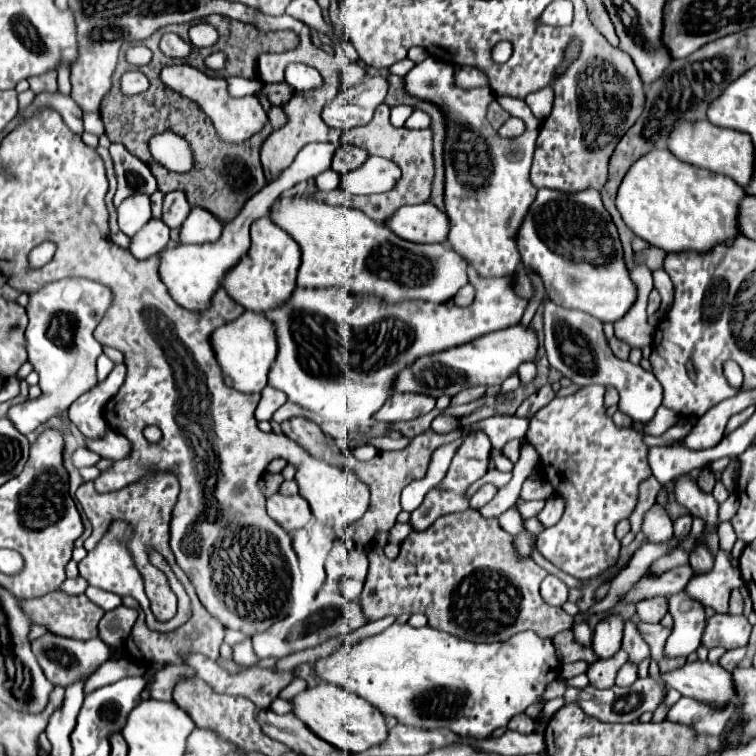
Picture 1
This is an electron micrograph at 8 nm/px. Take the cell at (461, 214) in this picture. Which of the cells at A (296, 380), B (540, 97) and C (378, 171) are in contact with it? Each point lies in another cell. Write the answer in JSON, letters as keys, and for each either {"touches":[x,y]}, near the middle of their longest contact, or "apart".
{"A":{"touches":[487,276]},"B":{"touches":[533,114]},"C":"apart"}

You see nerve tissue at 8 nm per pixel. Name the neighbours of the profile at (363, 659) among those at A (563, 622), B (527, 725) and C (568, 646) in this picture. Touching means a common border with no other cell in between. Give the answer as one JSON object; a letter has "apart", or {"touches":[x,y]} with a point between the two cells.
{"A":{"touches":[489,642]},"B":{"touches":[514,716]},"C":{"touches":[555,651]}}

